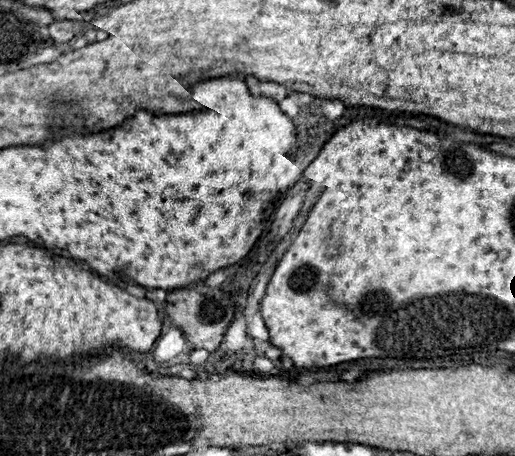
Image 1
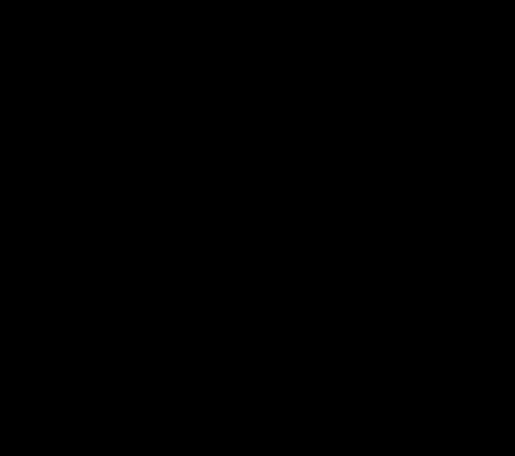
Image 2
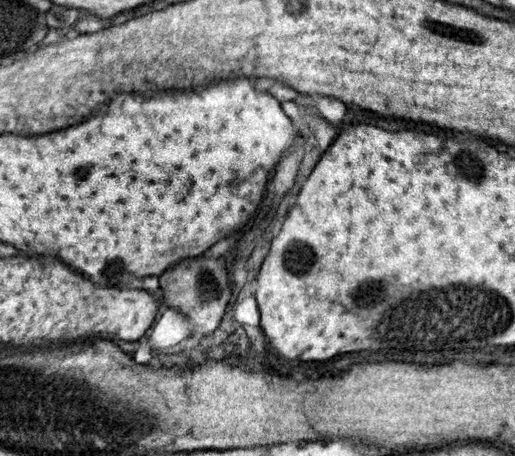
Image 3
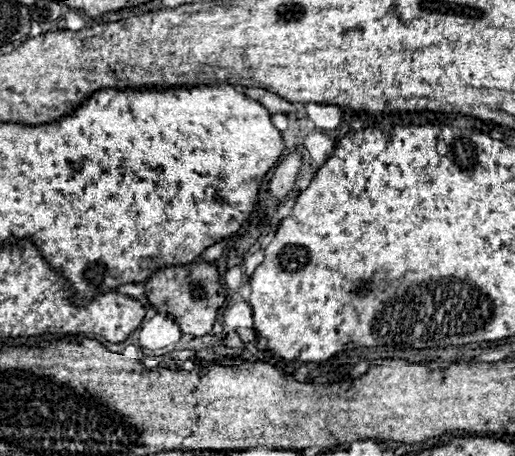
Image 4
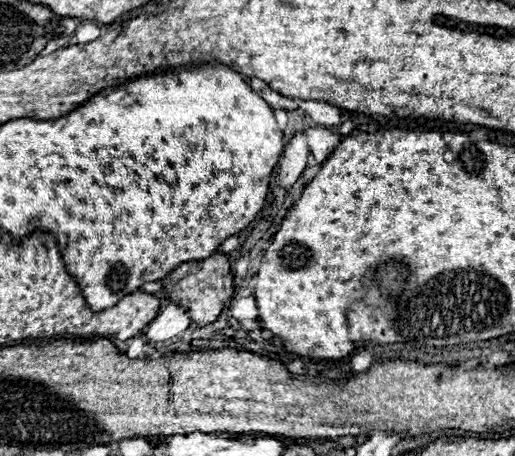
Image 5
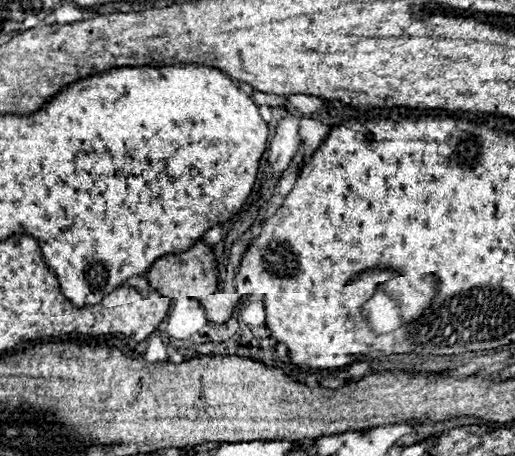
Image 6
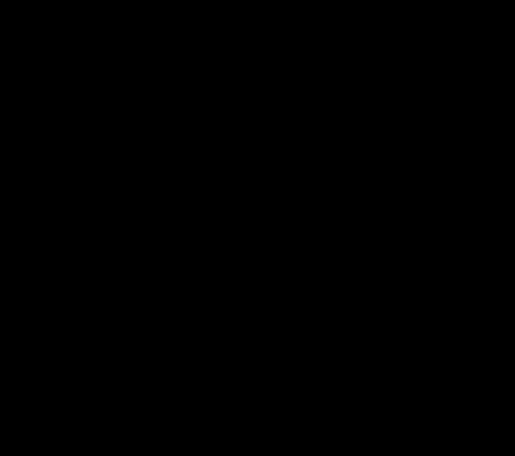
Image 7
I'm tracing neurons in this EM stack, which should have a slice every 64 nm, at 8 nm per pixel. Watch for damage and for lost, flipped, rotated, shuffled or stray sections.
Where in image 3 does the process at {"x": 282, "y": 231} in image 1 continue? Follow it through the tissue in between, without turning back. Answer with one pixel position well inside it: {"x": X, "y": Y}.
{"x": 286, "y": 174}

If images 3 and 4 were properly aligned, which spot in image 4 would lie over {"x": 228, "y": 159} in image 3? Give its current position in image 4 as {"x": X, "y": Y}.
{"x": 215, "y": 167}

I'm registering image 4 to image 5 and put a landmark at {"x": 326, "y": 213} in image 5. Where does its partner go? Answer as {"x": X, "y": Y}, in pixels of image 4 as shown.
{"x": 325, "y": 213}

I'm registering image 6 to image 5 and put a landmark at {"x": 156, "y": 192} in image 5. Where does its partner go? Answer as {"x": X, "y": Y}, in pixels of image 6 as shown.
{"x": 134, "y": 191}

